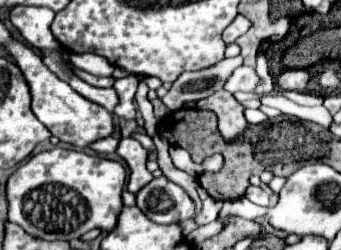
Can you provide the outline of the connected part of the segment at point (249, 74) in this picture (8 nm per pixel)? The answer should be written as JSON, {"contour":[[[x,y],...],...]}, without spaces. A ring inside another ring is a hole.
{"contour":[[[241,66],[241,68],[235,70],[233,76],[227,80],[225,88],[227,88],[229,92],[253,92],[259,82],[261,82],[261,78],[257,76],[255,68]]]}

